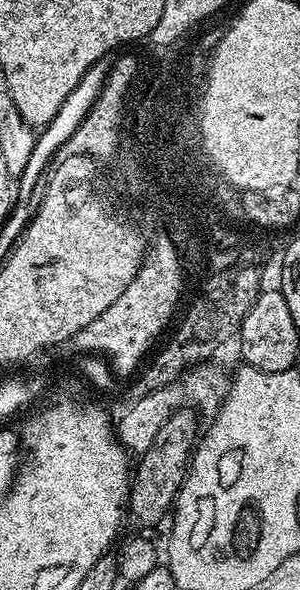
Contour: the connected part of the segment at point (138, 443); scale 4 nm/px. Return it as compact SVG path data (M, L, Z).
M201 363L182 373L180 378L173 384L147 395L143 399L134 401L133 405L126 408L120 424L120 434L122 443L126 450L133 455L142 455L155 443L155 435L159 435L159 429L163 423L172 415L173 410L192 407L198 414L208 415L216 414L222 403L225 401L225 395L229 392L230 378L225 377L225 373L213 363Z

